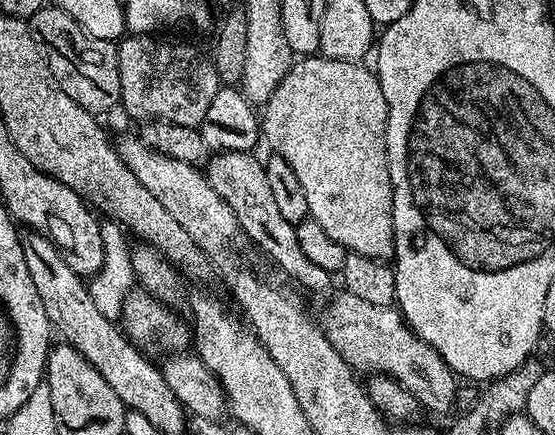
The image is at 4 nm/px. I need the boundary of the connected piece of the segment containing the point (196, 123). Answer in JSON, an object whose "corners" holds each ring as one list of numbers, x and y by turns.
{"corners":[[137,34,126,35,121,38,117,45,117,62,119,63,119,83,121,84,121,100,119,102,120,108,126,109,133,117,138,117,138,122,148,123,152,120,166,121,172,125,179,127,191,127,196,129,203,123,203,119,207,115,207,107,211,107,211,99,215,99,215,95,223,88,219,75,213,66,213,58,208,52,200,53,193,45,180,45,177,41,160,41,160,36]]}

